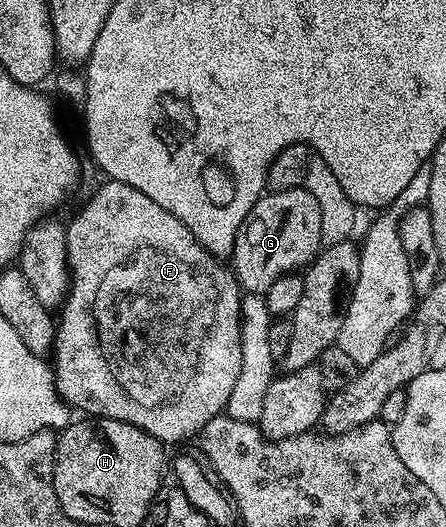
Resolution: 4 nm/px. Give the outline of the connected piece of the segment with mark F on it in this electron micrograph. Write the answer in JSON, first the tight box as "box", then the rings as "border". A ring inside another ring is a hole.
{"box":[52,181,243,444],"border":[[[103,181],[103,186],[83,204],[78,210],[78,215],[71,222],[65,223],[66,228],[66,263],[70,265],[70,288],[66,291],[66,297],[60,307],[60,313],[56,318],[56,329],[54,331],[54,349],[52,351],[52,369],[54,371],[54,387],[58,389],[58,395],[67,406],[75,411],[83,410],[83,415],[90,418],[111,418],[112,420],[120,420],[132,424],[136,428],[140,428],[144,432],[148,432],[152,436],[156,436],[164,444],[170,442],[182,442],[185,438],[193,439],[204,428],[204,424],[208,424],[208,420],[212,420],[217,414],[223,413],[228,404],[228,396],[232,394],[232,388],[236,386],[236,376],[240,376],[240,328],[242,327],[242,313],[240,312],[240,304],[242,303],[243,291],[240,289],[238,280],[234,276],[234,271],[225,261],[219,260],[214,255],[208,253],[200,243],[196,240],[196,236],[192,236],[192,232],[188,232],[188,228],[184,228],[184,224],[180,224],[180,220],[176,220],[176,216],[172,216],[172,212],[164,212],[164,208],[160,208],[160,204],[156,204],[156,200],[148,200],[148,196],[144,196],[144,192],[136,192],[136,188],[132,188],[132,184],[127,182]]]}

